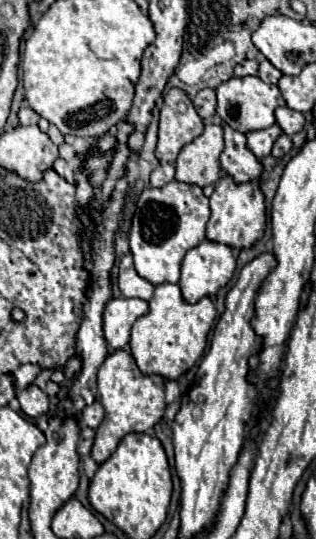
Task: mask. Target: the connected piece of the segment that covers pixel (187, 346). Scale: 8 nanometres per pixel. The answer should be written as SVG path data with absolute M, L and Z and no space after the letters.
M161 283L155 287L155 295L149 301L149 311L141 315L131 329L131 353L139 369L147 375L159 373L165 379L179 379L187 369L191 369L207 347L207 335L217 317L211 297L203 297L197 303L187 303L179 285Z

